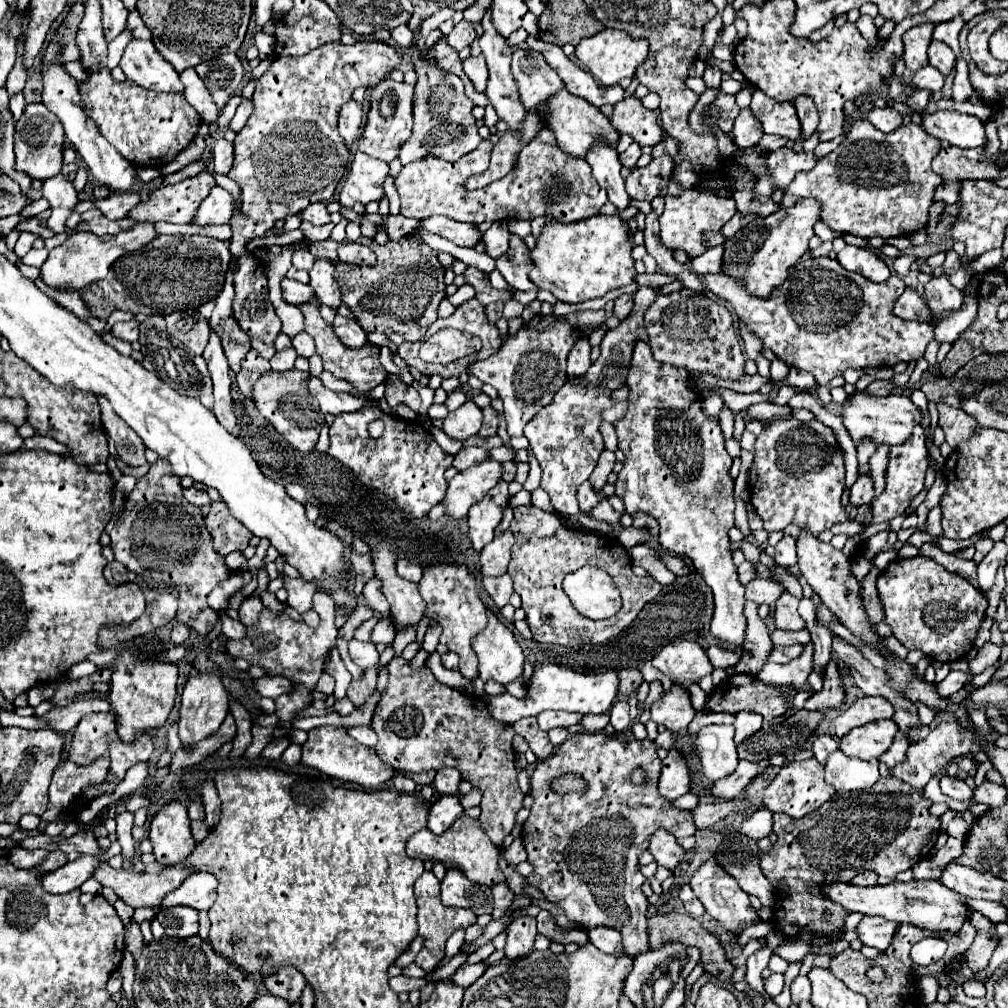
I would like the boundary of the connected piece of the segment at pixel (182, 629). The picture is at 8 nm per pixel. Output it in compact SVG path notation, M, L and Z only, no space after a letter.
M177 623L177 625L173 627L173 631L171 631L171 641L173 641L175 645L181 645L181 643L185 643L187 637L189 637L189 627L183 625L183 623Z

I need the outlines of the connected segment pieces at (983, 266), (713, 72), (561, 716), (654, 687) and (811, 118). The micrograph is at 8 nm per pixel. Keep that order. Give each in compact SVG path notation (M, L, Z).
M993 249L989 253L983 253L977 261L973 261L971 269L979 273L985 273L985 271L991 271L995 267L999 267L1003 261L1003 249Z
M707 65L703 79L705 79L707 87L719 87L721 85L721 69L715 65Z
M543 711L539 717L539 729L549 731L553 727L571 727L575 723L581 723L581 713L565 713L565 711Z
M652 681L649 685L650 690L645 701L643 702L643 709L649 709L653 704L653 701L655 701L657 697L660 697L663 694L663 686L661 682Z
M797 95L795 101L793 101L793 105L797 109L797 115L799 115L799 121L801 121L801 127L803 127L801 133L807 139L817 129L817 123L819 123L817 107L815 107L813 99L807 97L807 95Z

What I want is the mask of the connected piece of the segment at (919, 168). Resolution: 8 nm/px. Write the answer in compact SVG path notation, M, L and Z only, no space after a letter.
M867 119L857 121L841 145L819 159L811 171L801 171L784 191L781 206L791 207L799 199L817 197L823 203L821 221L841 233L857 237L907 237L927 227L929 209L935 203L933 193L943 179L931 171L933 157L941 151L941 139L929 135L921 125L901 125L891 133L879 133Z

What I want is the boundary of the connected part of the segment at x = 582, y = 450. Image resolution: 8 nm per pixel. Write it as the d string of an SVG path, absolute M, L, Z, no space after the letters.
M639 287L633 293L633 309L627 319L621 321L619 327L609 329L601 341L601 355L595 363L591 363L589 371L581 377L571 377L567 383L555 393L553 401L531 419L525 427L525 437L529 439L529 447L533 449L541 469L543 479L541 487L549 493L551 505L561 515L575 515L579 513L577 501L577 487L589 479L591 471L597 465L599 455L605 449L601 437L601 413L615 405L611 397L613 391L625 385L627 373L631 367L631 355L637 341L647 341L647 329L643 323L643 315L649 305L657 299L661 287Z

